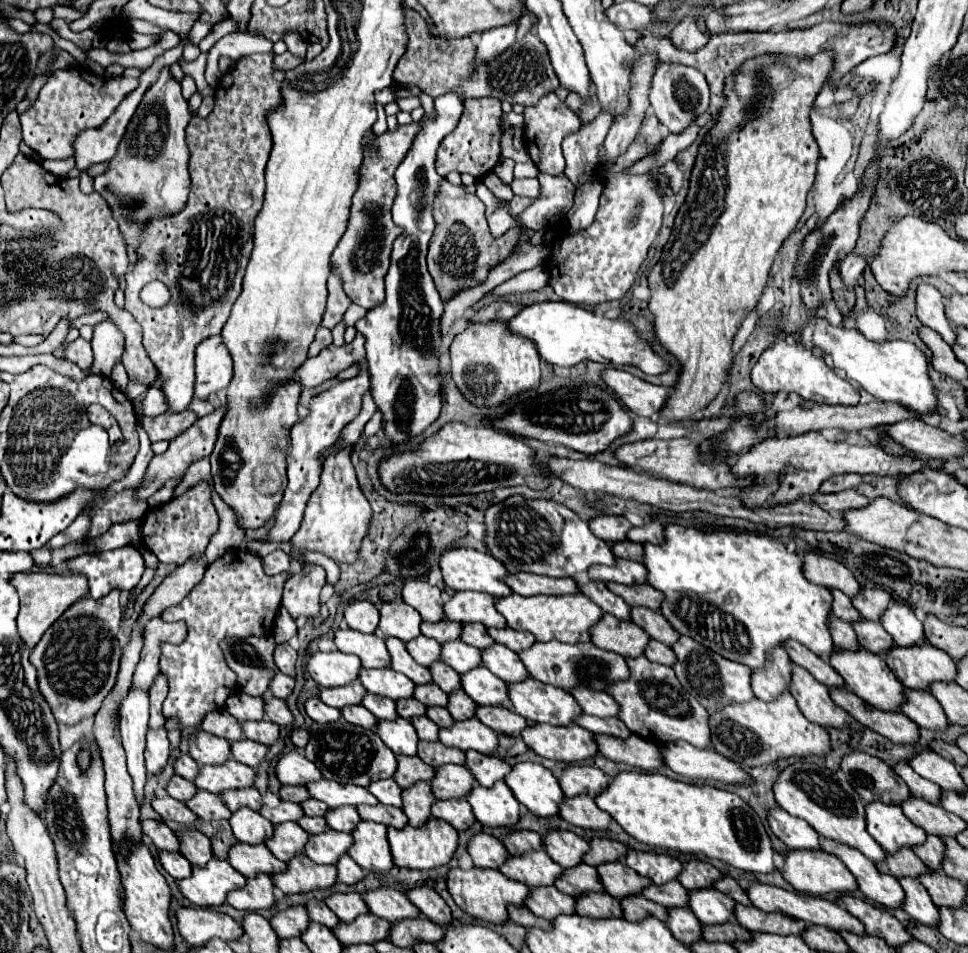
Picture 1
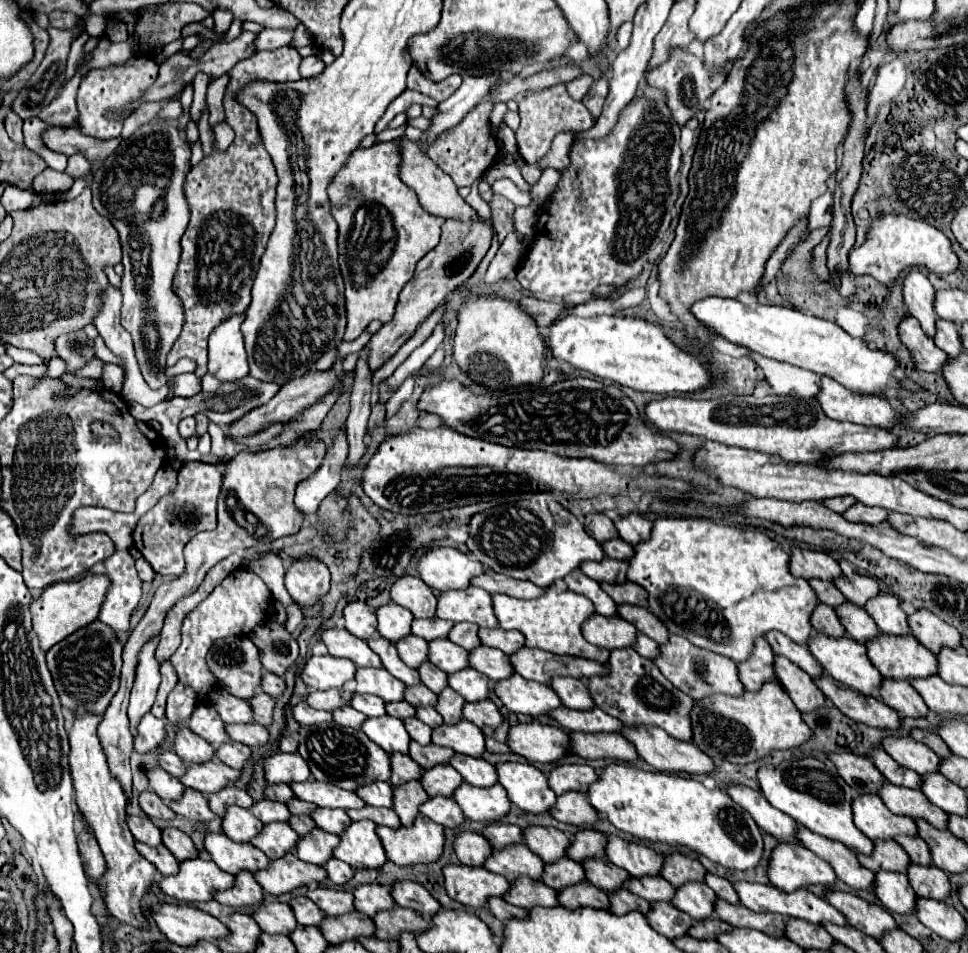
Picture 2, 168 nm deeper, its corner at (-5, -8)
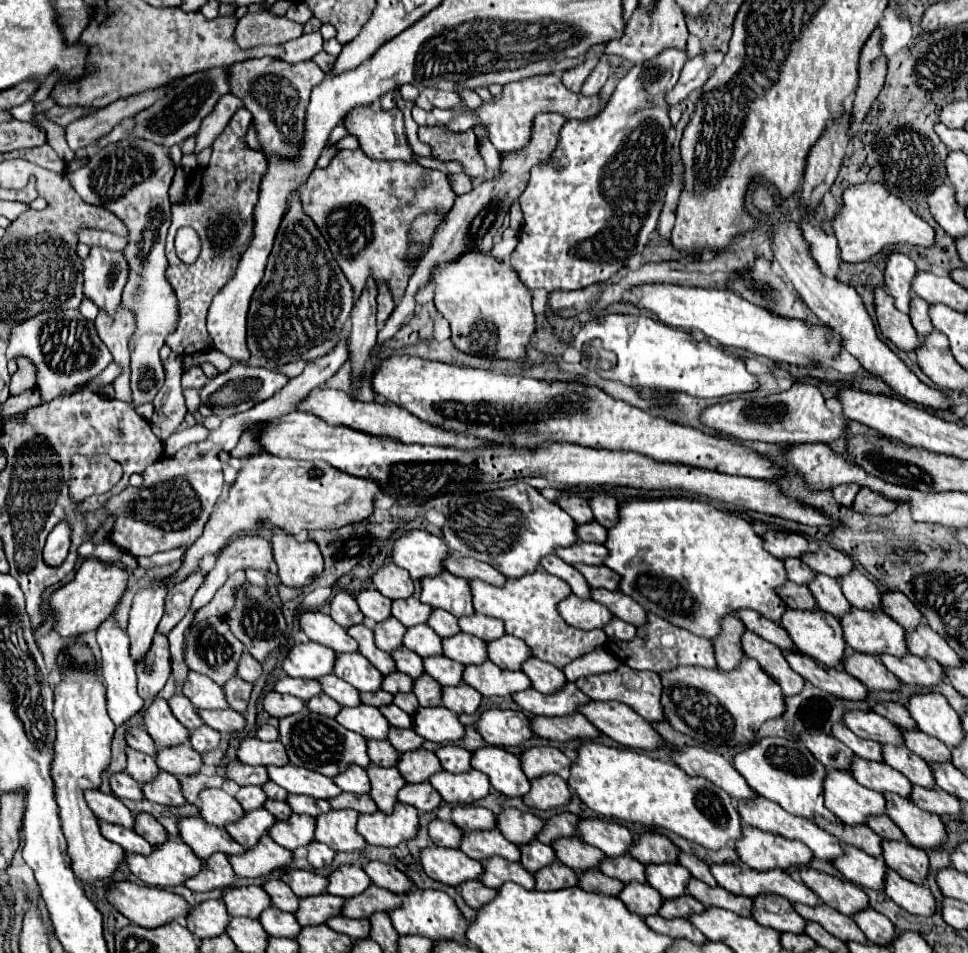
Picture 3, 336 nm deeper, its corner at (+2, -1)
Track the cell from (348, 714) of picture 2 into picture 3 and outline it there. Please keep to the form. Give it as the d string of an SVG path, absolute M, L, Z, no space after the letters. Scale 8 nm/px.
M317 694L317 698L309 698L305 702L305 706L307 706L307 710L317 712L317 714L325 714L325 716L335 716L341 710L341 706L333 698L329 698L327 694Z

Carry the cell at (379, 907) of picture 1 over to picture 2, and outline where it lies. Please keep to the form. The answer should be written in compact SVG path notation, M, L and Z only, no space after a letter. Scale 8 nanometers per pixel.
M360 885L354 891L356 897L356 911L374 917L380 911L392 911L396 907L396 901L390 895L390 889L384 885Z

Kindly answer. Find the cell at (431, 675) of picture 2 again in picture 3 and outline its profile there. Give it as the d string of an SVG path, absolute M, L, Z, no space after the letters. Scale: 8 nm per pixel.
M399 646L397 650L393 650L391 656L393 656L395 666L397 666L399 672L409 674L411 678L421 676L421 672L423 672L423 660L421 660L421 656L413 654L413 652L407 650L405 646Z

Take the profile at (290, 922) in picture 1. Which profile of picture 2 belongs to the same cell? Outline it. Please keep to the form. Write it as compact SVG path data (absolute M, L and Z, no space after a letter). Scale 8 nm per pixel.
M264 903L254 913L254 919L264 933L272 935L288 935L298 925L292 907L286 903Z

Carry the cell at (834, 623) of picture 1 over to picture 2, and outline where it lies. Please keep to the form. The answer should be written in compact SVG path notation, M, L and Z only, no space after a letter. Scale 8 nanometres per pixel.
M818 603L818 607L812 613L812 625L816 631L832 635L832 637L844 637L846 629L840 625L840 619L836 617L836 611L824 603Z

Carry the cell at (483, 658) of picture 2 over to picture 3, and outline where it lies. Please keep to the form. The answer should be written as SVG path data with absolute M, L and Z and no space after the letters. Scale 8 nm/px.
M455 634L449 638L441 640L443 644L443 654L455 662L461 662L465 666L469 664L481 664L487 660L487 650L485 650L485 642L477 636L471 634Z

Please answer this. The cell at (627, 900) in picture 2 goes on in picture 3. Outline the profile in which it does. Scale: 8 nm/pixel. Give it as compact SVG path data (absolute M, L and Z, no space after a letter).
M591 868L583 874L579 874L579 888L587 890L587 892L599 892L599 894L609 894L609 896L617 896L621 892L621 882L615 878L609 878L605 874L601 874L597 868Z

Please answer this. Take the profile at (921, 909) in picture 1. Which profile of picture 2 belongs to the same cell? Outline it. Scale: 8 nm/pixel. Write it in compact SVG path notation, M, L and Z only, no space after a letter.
M878 871L876 873L876 897L882 901L882 905L894 913L908 915L916 913L916 901L918 895L908 885L908 877L904 873L890 873L890 871Z

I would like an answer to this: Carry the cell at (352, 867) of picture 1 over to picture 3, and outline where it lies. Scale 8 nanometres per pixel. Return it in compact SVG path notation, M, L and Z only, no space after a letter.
M315 840L307 846L307 862L309 862L313 868L323 868L323 866L331 864L331 862L333 862L333 856L335 856L335 852L333 852L329 846L319 844L319 842L315 842Z

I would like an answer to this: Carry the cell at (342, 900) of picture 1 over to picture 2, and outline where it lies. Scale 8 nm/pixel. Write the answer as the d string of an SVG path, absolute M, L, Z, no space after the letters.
M312 887L306 893L326 915L338 917L338 915L348 915L354 913L354 895L346 891L334 891L334 889L322 889L322 887Z

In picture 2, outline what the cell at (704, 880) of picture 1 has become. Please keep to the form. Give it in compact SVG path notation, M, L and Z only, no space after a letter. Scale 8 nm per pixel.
M674 853L666 857L666 863L662 867L662 877L668 879L674 887L682 887L684 883L690 883L690 881L704 881L706 869L700 861Z

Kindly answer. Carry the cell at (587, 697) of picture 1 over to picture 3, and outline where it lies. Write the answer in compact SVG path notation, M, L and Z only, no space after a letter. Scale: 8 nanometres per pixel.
M533 656L525 660L525 664L521 666L521 672L525 672L525 676L531 680L531 686L541 694L551 694L553 690L559 690L567 682L565 674L559 668L555 668L553 664L541 662Z

